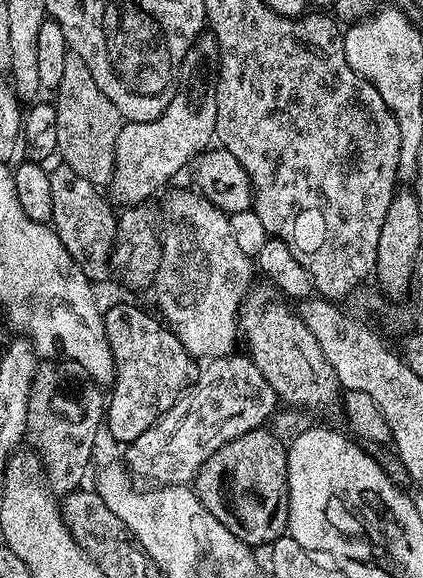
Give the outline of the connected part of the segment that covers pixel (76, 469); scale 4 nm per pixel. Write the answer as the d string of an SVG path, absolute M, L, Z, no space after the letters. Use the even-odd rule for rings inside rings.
M50 360L39 361L28 400L26 438L29 445L38 451L51 487L68 495L85 483L82 481L85 480L86 473L90 470L90 461L94 458L94 445L98 442L98 430L100 434L100 427L104 422L108 398L94 384L86 384L75 398L61 394L62 374L54 365Z

